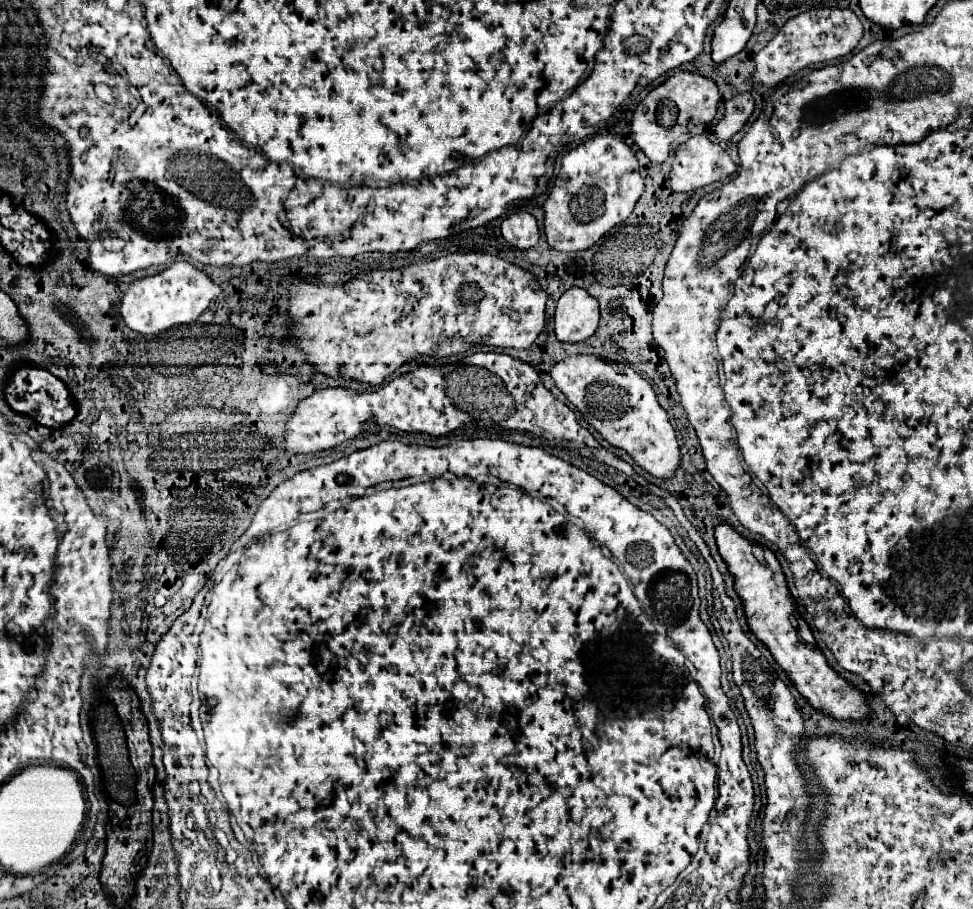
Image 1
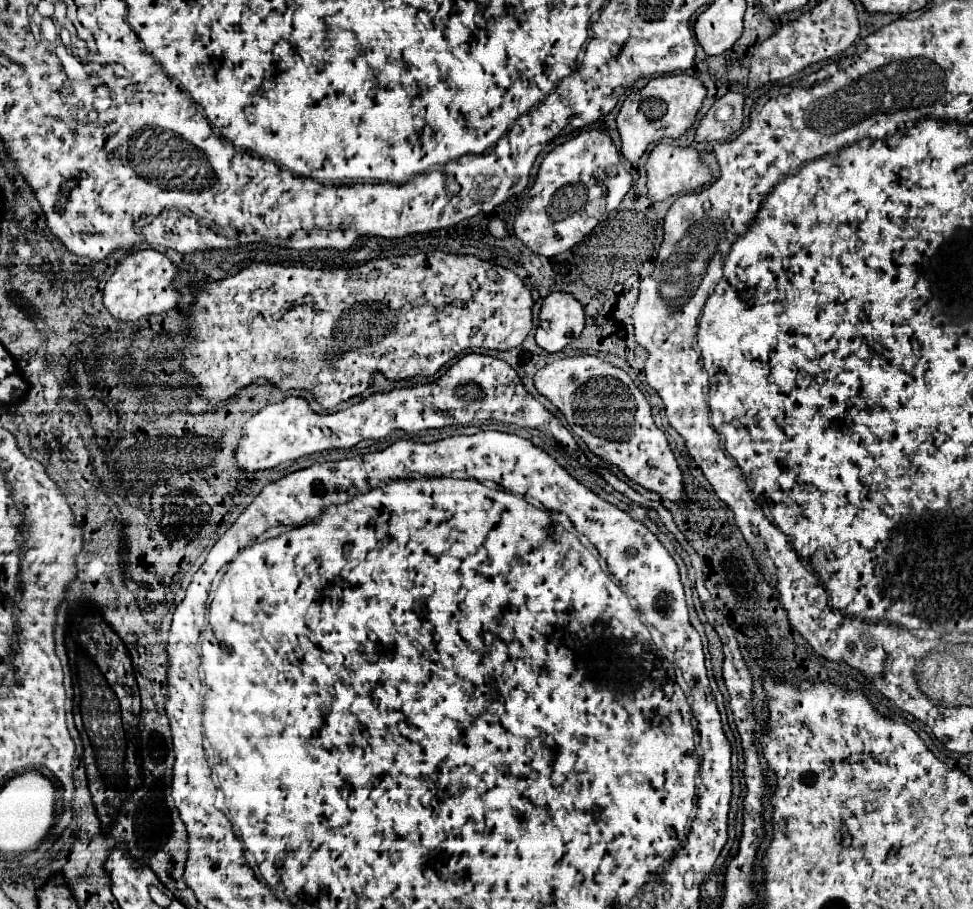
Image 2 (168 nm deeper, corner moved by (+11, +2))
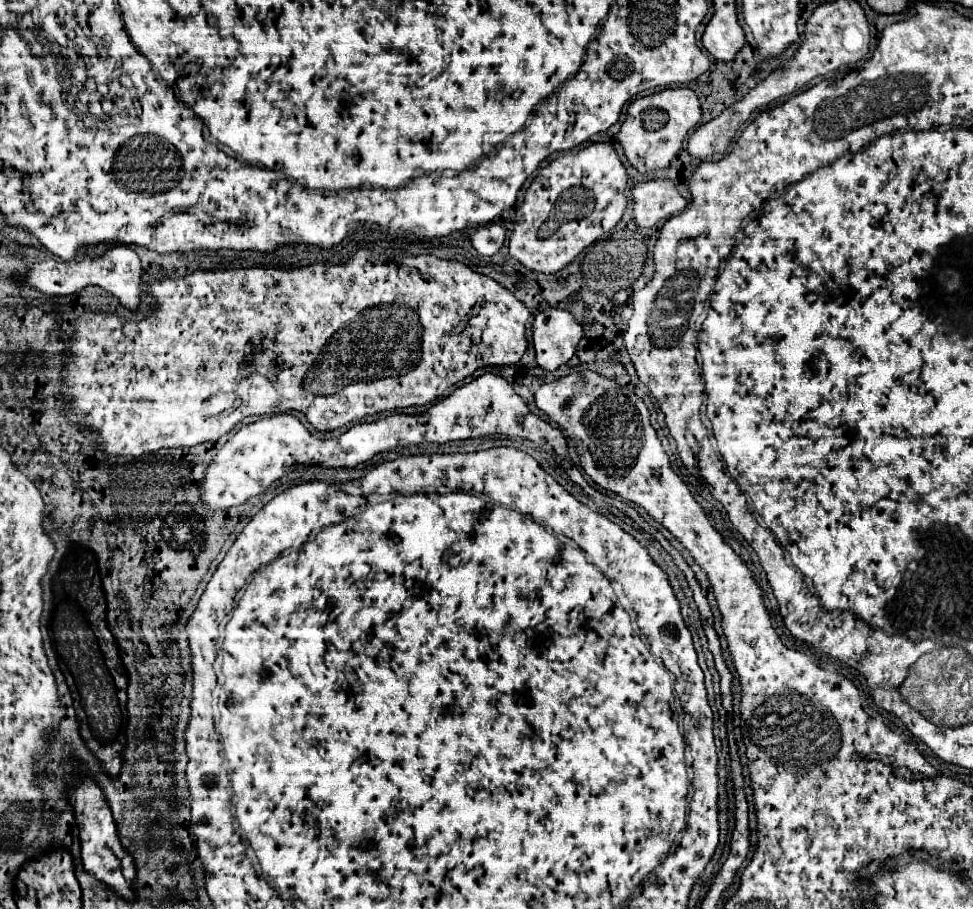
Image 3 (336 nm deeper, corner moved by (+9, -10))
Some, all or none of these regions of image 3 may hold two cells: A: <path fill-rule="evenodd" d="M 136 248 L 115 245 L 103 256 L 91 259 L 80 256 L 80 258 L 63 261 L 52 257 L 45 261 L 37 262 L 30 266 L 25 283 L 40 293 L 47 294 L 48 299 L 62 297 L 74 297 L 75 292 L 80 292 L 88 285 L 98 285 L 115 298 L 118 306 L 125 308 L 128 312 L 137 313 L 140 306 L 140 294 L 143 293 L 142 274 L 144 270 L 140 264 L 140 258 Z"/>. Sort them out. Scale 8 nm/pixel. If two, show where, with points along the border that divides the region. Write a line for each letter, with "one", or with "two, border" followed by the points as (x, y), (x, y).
A: one

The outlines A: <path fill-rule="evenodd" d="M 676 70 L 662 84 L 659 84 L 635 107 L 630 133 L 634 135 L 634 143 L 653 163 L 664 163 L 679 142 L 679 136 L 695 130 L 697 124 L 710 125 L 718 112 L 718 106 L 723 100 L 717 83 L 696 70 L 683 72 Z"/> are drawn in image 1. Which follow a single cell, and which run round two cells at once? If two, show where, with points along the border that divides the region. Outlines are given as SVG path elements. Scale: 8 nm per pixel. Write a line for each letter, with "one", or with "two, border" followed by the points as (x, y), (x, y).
A: one

